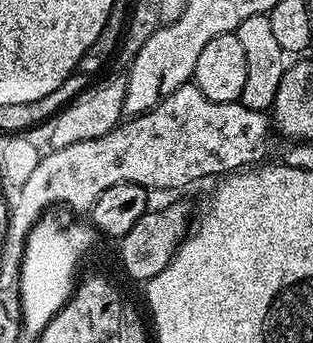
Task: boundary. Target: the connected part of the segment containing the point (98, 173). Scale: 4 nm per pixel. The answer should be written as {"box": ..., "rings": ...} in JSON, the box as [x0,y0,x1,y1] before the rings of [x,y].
{"box":[24,81,274,215],"rings":[[[189,81],[174,89],[174,93],[146,113],[133,115],[121,122],[101,139],[80,141],[78,145],[66,145],[66,149],[57,151],[49,150],[48,155],[40,158],[30,176],[28,191],[24,191],[24,211],[38,211],[44,215],[55,203],[65,203],[76,211],[87,212],[96,204],[98,197],[110,189],[110,185],[133,183],[149,189],[157,187],[160,191],[172,191],[175,187],[190,186],[195,179],[208,179],[211,175],[224,177],[259,164],[259,159],[268,151],[272,135],[274,131],[265,112],[246,109],[246,105],[238,101],[210,101],[210,97],[202,94],[195,82]]]}

